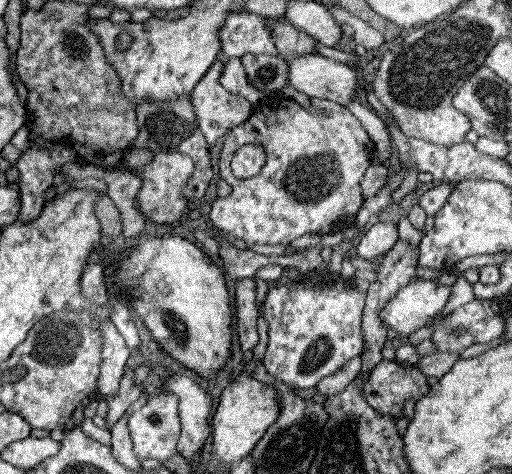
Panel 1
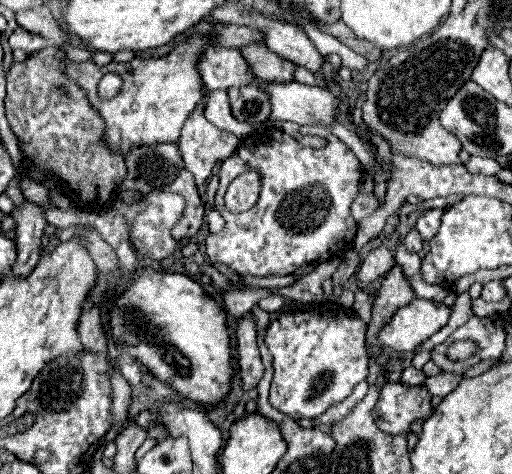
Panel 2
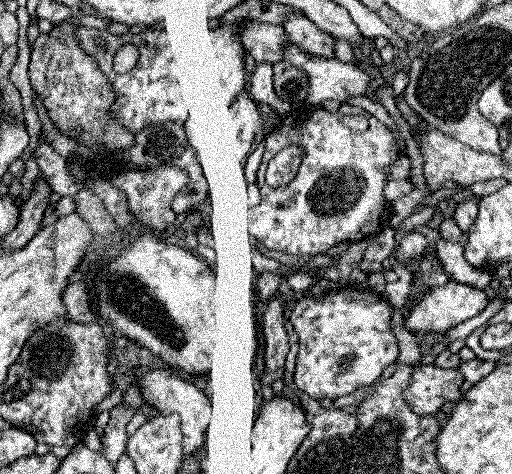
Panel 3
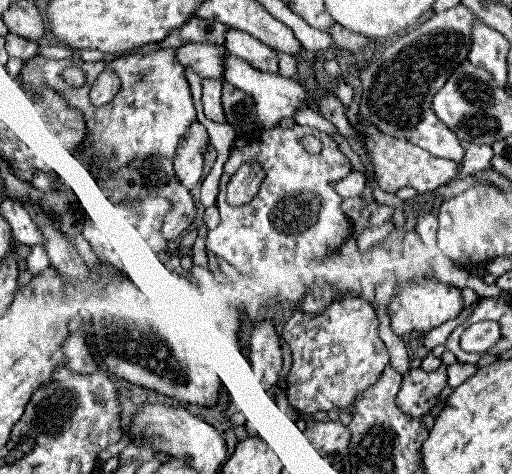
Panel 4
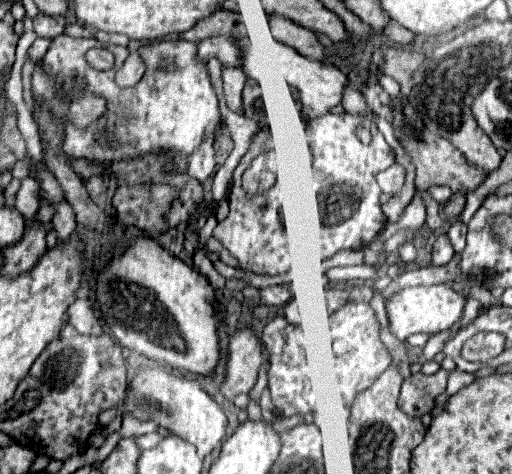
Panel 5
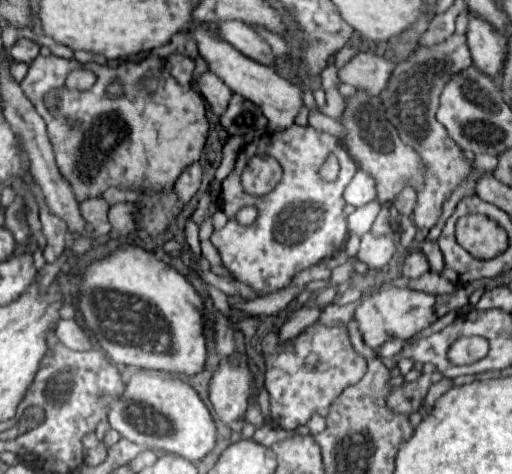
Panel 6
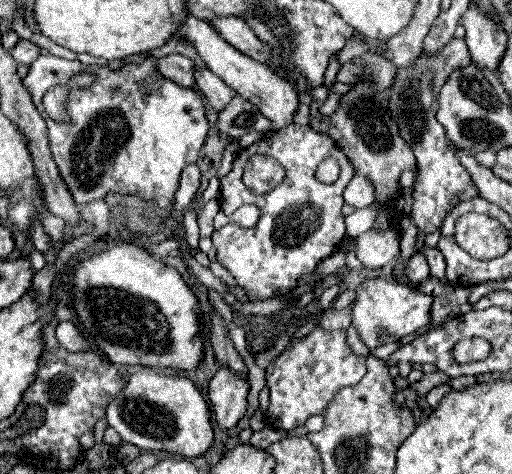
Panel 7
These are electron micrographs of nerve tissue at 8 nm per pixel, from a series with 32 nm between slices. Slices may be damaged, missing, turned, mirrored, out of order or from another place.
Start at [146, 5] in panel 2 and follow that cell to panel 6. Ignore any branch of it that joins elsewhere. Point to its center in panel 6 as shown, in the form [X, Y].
[128, 5]

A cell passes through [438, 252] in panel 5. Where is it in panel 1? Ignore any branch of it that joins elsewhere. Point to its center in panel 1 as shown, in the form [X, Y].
[417, 217]

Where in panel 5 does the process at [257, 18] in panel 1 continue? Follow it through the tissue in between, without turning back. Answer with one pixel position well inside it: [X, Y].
[218, 47]

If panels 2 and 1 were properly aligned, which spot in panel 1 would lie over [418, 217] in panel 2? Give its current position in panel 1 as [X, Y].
[424, 196]

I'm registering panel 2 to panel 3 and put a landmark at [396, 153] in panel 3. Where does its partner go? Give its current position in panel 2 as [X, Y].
[360, 171]

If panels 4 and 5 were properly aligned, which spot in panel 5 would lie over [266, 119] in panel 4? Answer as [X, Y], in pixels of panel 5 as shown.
[313, 107]

